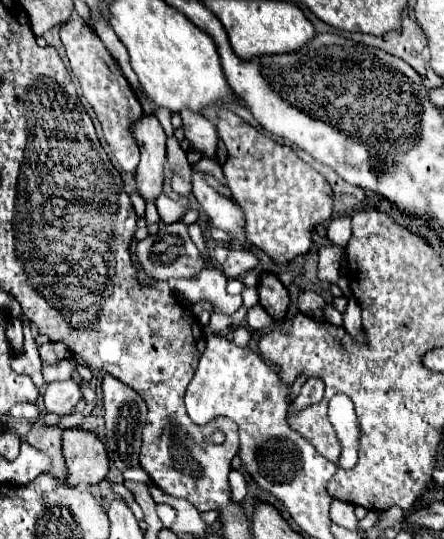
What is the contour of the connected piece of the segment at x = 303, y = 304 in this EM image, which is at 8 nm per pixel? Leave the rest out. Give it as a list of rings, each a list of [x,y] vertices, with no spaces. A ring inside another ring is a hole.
[[[301,292],[299,300],[295,300],[295,306],[299,310],[303,310],[303,312],[305,310],[321,310],[325,304],[327,304],[325,298],[319,296],[319,294],[315,294],[315,292]]]

